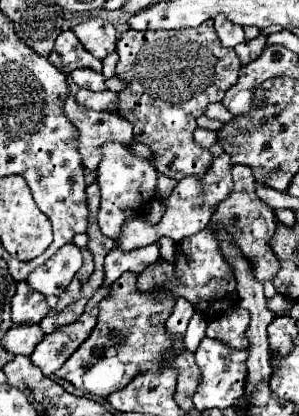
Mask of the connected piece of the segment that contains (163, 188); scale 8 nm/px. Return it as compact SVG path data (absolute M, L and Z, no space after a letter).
M160 175L160 177L158 177L158 195L156 195L156 199L158 199L158 201L168 199L168 195L170 195L170 191L172 191L174 185L176 185L174 179L166 179L164 175Z

